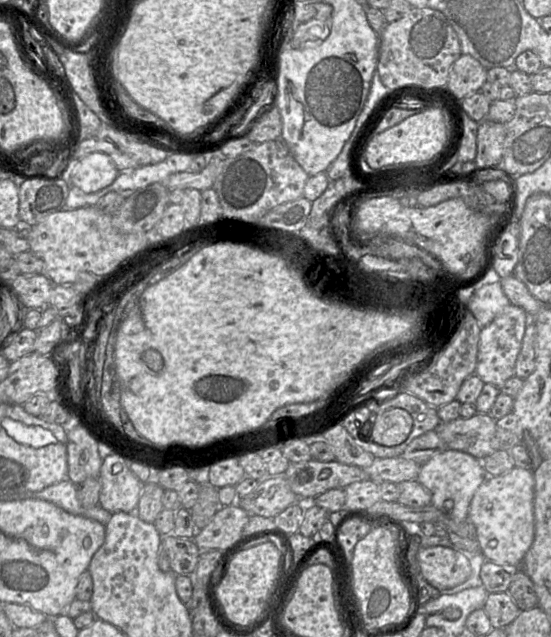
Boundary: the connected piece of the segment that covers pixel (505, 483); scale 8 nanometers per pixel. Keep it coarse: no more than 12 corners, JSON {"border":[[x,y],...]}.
{"border":[[532,471],[486,476],[468,519],[487,561],[520,568],[534,540]]}

